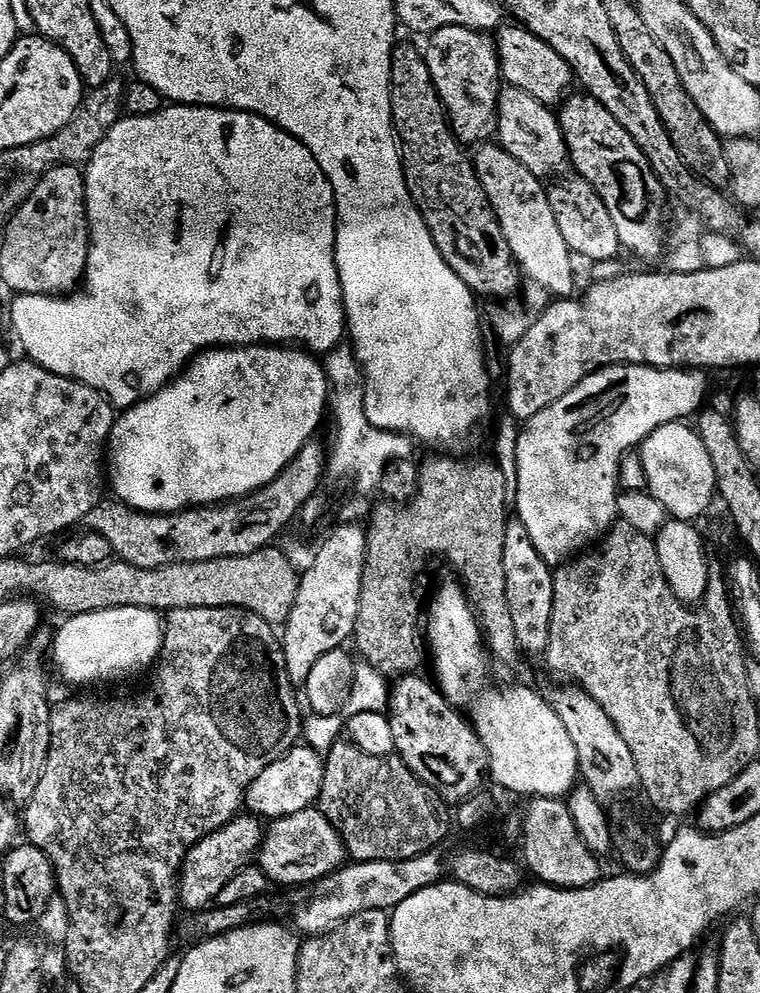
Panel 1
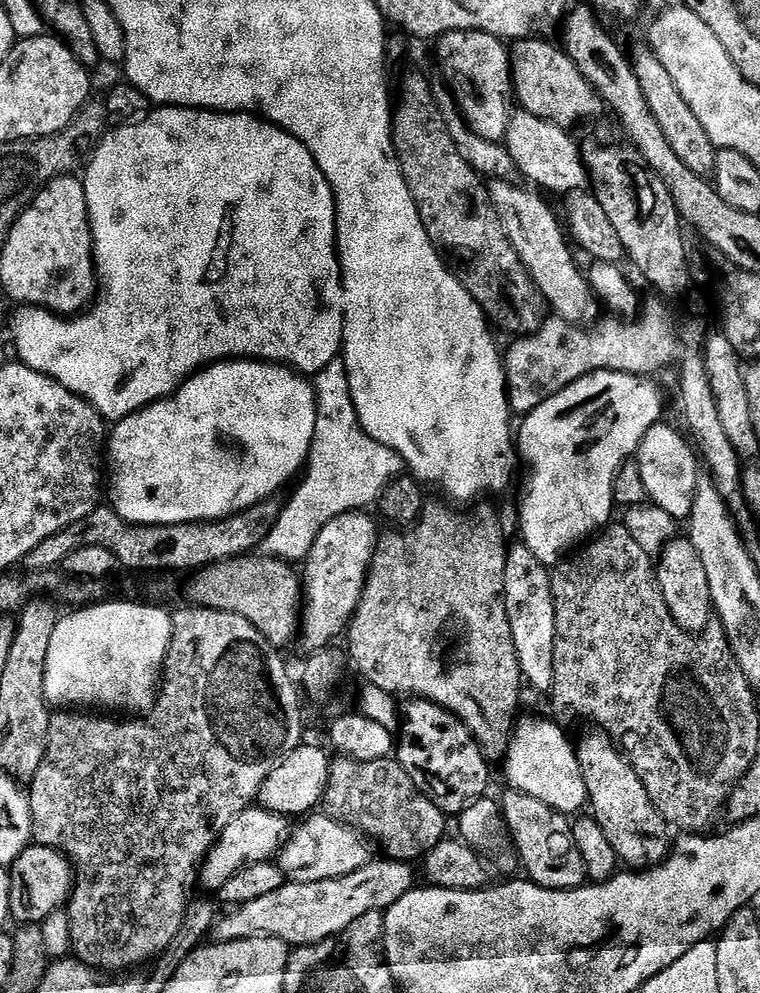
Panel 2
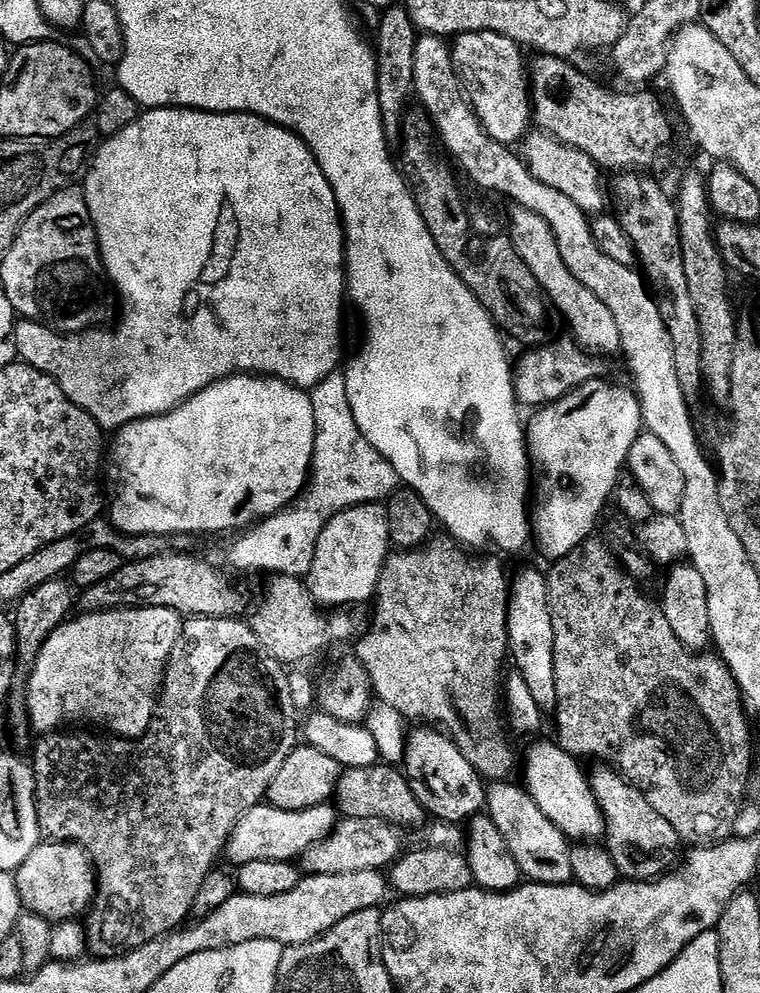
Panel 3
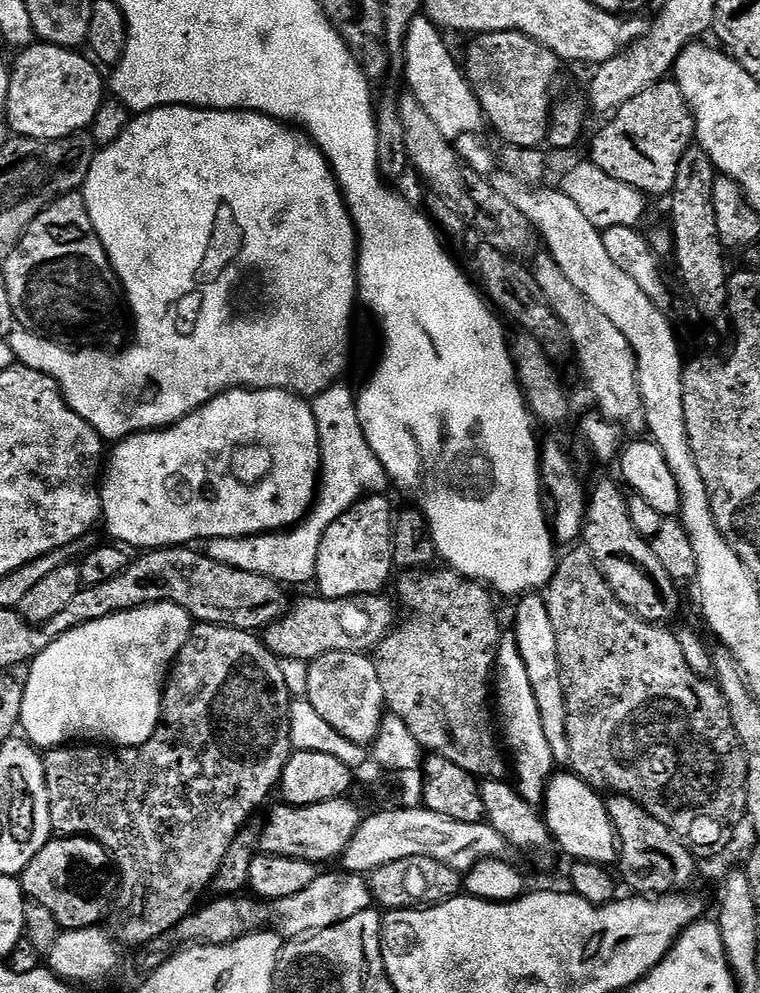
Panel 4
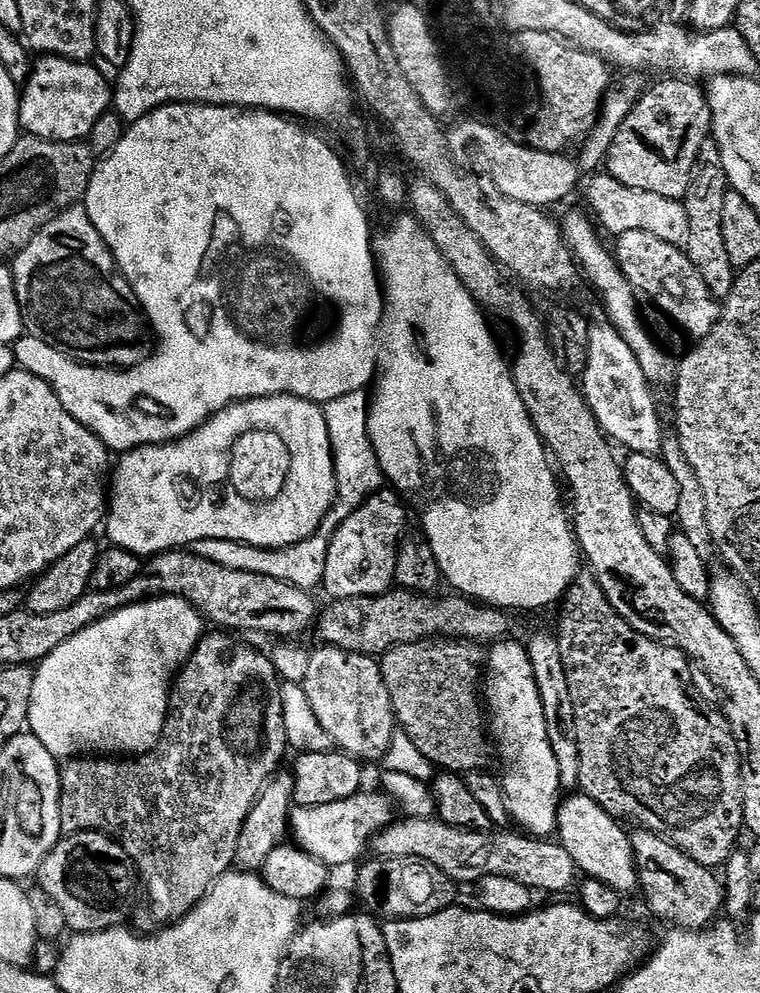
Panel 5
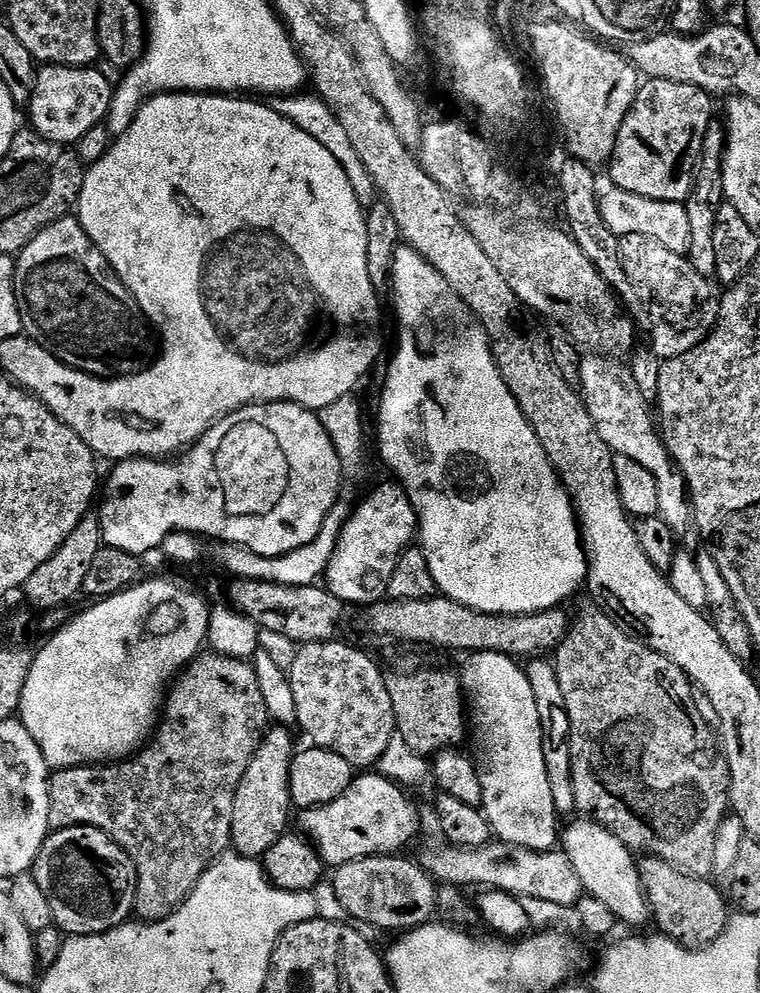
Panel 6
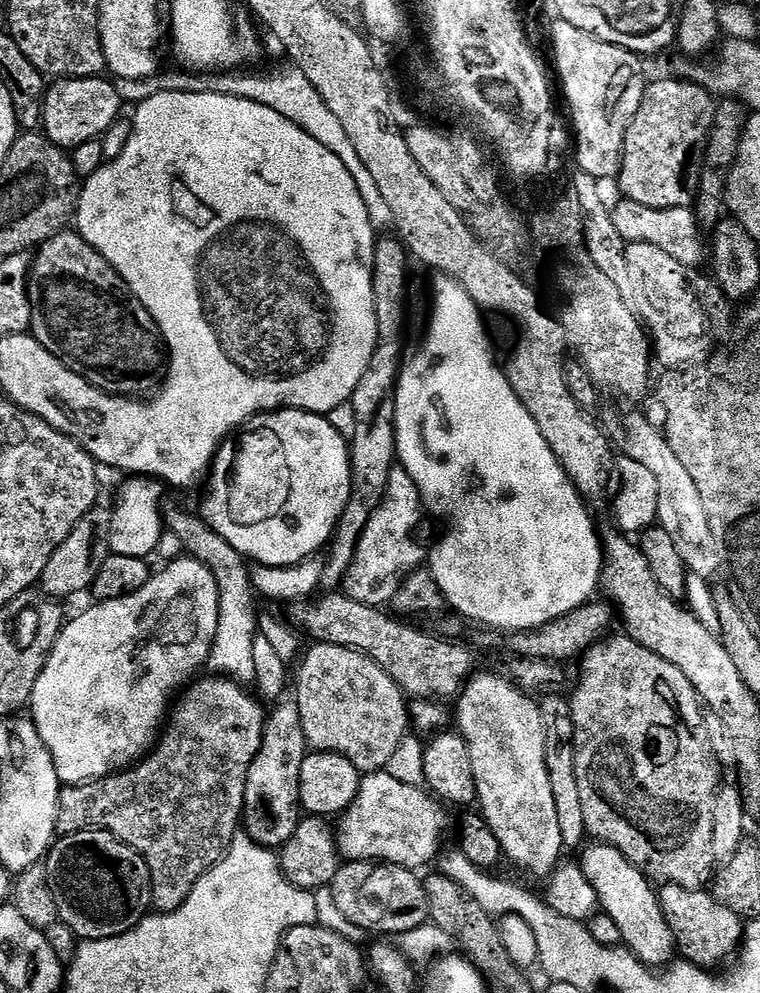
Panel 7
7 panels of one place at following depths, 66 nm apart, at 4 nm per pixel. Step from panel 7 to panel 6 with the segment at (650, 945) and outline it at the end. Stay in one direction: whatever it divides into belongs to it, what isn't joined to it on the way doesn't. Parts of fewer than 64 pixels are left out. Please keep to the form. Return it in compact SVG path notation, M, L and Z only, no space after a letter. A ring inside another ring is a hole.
M573 819L573 824L565 832L563 829L562 851L578 872L584 892L603 902L621 925L644 924L647 920L649 923L648 893L640 881L637 857L613 832L606 830L596 820L579 819Z

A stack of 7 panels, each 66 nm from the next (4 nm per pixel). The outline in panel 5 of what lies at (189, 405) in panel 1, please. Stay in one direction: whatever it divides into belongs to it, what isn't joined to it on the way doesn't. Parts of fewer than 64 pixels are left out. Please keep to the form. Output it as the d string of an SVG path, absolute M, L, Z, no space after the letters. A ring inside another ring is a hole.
M263 396L262 398L254 398L253 400L237 400L235 404L228 408L223 408L220 412L215 412L204 424L199 428L189 432L186 436L181 436L178 440L171 440L168 444L147 444L141 448L134 448L131 452L123 453L119 457L120 465L116 468L116 473L110 476L110 495L106 500L106 528L108 524L108 536L113 545L127 552L132 552L135 556L141 558L151 558L157 556L159 552L171 552L173 550L184 550L191 546L194 542L202 542L203 540L233 540L239 544L248 544L251 548L291 548L293 544L302 544L310 540L310 536L319 528L320 522L324 518L328 507L331 509L334 504L335 495L335 476L332 473L332 453L328 450L324 452L316 452L316 428L318 432L318 408L309 400L303 400L297 396Z

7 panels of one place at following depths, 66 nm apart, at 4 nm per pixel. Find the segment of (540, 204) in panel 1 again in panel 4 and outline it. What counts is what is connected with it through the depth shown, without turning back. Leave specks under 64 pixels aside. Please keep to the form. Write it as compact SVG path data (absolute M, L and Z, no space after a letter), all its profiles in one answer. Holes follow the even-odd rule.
M541 254L537 258L534 275L546 302L552 307L554 314L558 314L562 326L568 332L571 351L574 356L576 352L577 358L580 359L580 368L588 379L588 388L592 391L597 406L600 407L597 408L599 415L605 420L612 421L625 433L643 433L648 423L644 417L636 377L636 359L634 350L630 350L630 342L626 342L626 338L614 326L614 322L610 322L610 318L606 318L606 314L602 314L602 310L598 310L598 306L594 306L594 302L586 298L586 294L580 293L571 284L570 278L562 274L558 262L554 262L552 256Z

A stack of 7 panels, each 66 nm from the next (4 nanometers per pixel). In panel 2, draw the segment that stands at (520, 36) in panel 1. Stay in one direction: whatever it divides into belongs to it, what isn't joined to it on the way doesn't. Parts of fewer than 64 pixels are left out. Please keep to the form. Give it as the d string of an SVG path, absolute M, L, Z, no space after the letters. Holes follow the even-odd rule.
M529 38L515 41L510 48L512 57L512 90L519 107L523 111L542 118L546 122L556 124L559 128L569 130L575 129L575 124L580 124L583 120L592 120L595 116L600 116L603 112L606 112L606 105L600 99L599 94L596 93L596 87L584 77L582 70L578 70L578 66L574 66L574 62L570 59L568 53L564 51L563 47L556 45L555 48L548 40L536 39Z

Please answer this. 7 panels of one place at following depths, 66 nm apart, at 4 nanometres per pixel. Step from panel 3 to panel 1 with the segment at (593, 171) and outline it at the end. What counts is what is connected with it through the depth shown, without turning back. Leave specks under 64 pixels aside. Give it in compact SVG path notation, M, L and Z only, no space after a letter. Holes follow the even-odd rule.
M501 87L500 100L496 104L495 139L501 148L518 158L526 170L541 178L548 178L551 172L556 172L563 164L569 163L568 147L557 113L549 105L538 102L538 98L530 98L526 90Z

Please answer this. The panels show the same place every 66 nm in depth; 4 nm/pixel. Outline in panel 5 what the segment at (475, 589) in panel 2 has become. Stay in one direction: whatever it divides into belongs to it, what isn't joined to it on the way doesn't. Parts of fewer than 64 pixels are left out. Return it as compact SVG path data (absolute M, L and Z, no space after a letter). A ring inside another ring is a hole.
M437 638L399 644L380 660L391 706L404 708L404 712L393 716L399 729L409 736L422 756L452 774L479 771L492 756L478 693L482 676L479 650L471 641Z

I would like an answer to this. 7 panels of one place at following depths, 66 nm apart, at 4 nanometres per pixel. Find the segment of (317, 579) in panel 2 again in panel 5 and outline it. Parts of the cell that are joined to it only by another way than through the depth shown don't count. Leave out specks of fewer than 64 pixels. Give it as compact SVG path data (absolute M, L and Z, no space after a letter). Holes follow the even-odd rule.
M384 495L369 496L363 504L351 509L345 515L348 517L337 526L328 544L328 553L322 557L322 588L329 592L329 597L380 596L393 587L396 553L405 535L404 523L408 516L400 505L399 495Z

